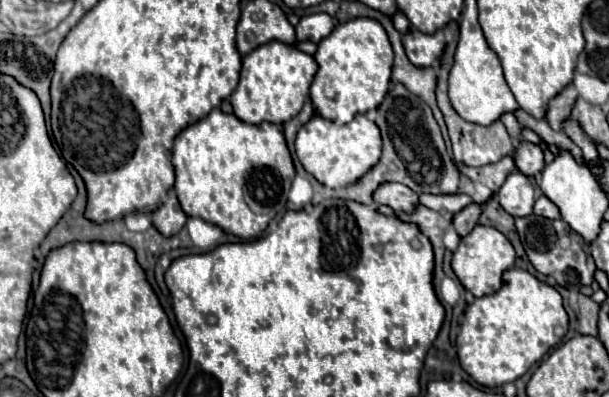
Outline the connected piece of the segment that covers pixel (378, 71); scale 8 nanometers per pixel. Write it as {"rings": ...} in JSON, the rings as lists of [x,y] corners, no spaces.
{"rings":[[[357,17],[353,21],[339,23],[329,37],[319,43],[315,53],[319,71],[311,83],[311,101],[317,113],[337,125],[353,121],[357,113],[365,113],[381,105],[393,67],[393,49],[389,37],[379,21],[371,17]]]}

